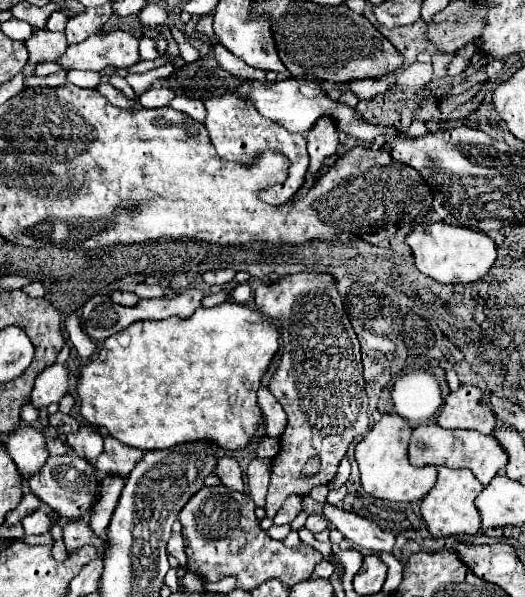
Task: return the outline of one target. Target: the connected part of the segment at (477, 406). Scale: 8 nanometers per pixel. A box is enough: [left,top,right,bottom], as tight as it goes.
[438,386,496,434]

